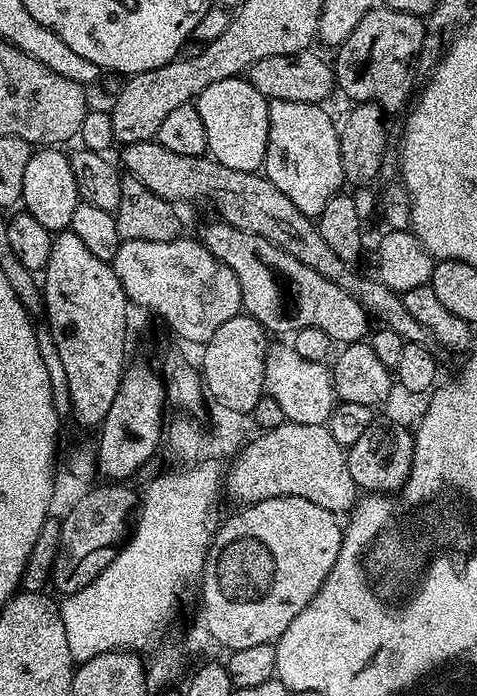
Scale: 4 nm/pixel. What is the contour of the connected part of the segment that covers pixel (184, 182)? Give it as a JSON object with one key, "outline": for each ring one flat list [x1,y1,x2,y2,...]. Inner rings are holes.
{"outline":[[155,140,134,142,123,145,119,163,124,163,123,171,129,176,138,178,142,186,154,190,158,198,181,202,180,200,209,200,216,207,216,212,221,221,234,226,243,232,258,234,282,250,286,250,298,262,310,266,322,278,330,278,334,286,342,286,346,294,350,294,367,310,369,317,380,319,383,327,394,330,405,342,421,344,423,348,432,348,434,341,430,330,421,326,404,305,404,297,399,292,390,290,380,279,363,276,357,269,345,263,326,246,319,227,314,223,313,217,302,214,278,186,268,181,267,176,242,170,230,170,222,166,217,160,201,158,198,156,183,156,170,154,166,146,157,144]]}

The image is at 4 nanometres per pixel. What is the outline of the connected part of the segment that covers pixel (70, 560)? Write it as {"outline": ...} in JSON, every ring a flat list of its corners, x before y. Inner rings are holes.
{"outline":[[124,482,101,484,101,488,92,488,85,496,78,497,76,505,60,520,60,555,54,558,50,584,53,589,56,587,60,591,61,597,72,596,90,582,94,582,94,578,98,578,98,574,106,570,106,566,110,566,110,562,133,531,138,511,137,489,127,488,129,485]]}

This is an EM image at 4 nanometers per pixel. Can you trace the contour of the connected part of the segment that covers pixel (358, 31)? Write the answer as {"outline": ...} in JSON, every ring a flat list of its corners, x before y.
{"outline":[[377,6,366,18,354,26,350,38,335,49,334,71,339,91,344,91,352,102,374,103,385,113,396,112,414,96,412,83,418,72,416,58,422,50,426,24,421,17,402,10]]}

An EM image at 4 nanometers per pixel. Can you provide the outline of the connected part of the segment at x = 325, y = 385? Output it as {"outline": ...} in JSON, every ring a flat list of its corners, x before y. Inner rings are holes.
{"outline":[[291,346,269,347,264,371,264,391,282,406,285,421,290,424,327,425,338,401,332,385,332,369,327,363,301,358]]}

